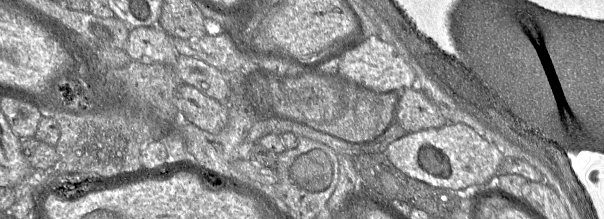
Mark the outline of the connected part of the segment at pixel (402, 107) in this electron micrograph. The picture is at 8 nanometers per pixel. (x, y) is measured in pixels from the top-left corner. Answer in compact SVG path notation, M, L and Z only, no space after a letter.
M415 86L399 93L395 121L407 133L440 128L447 123L438 107Z

